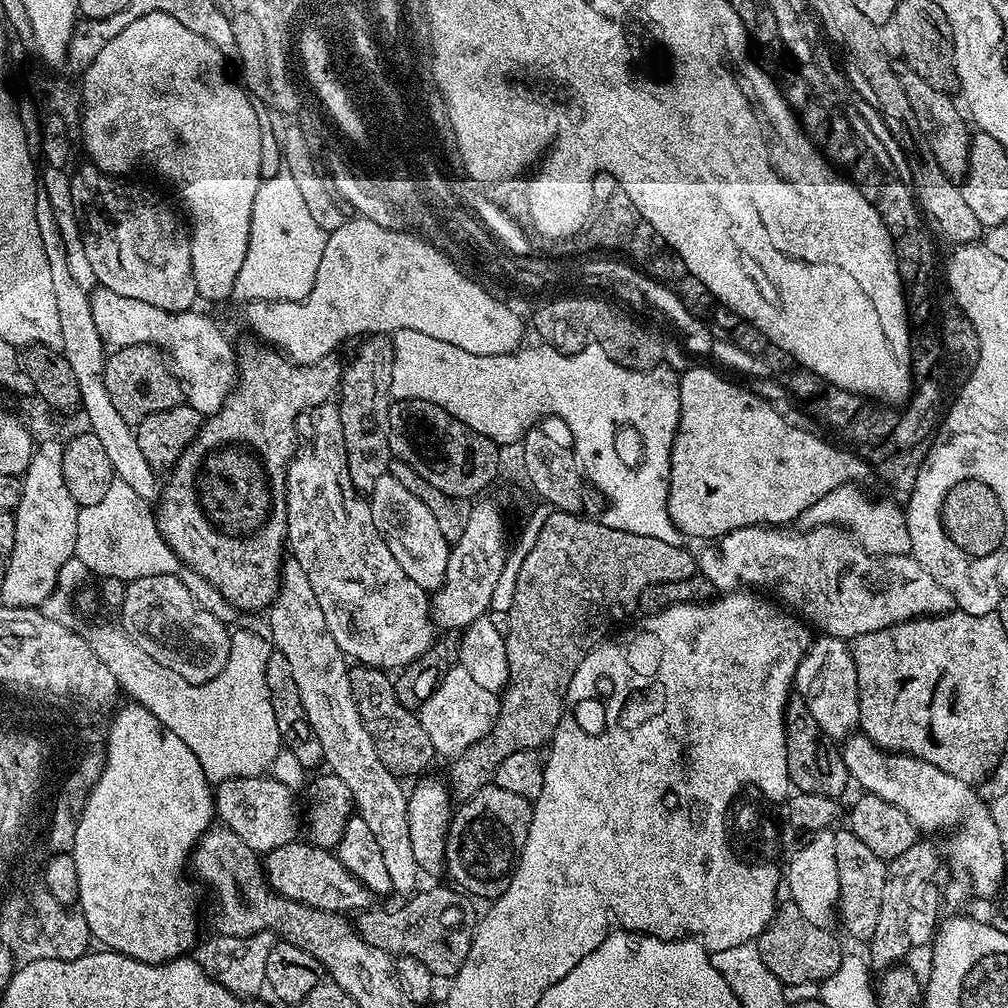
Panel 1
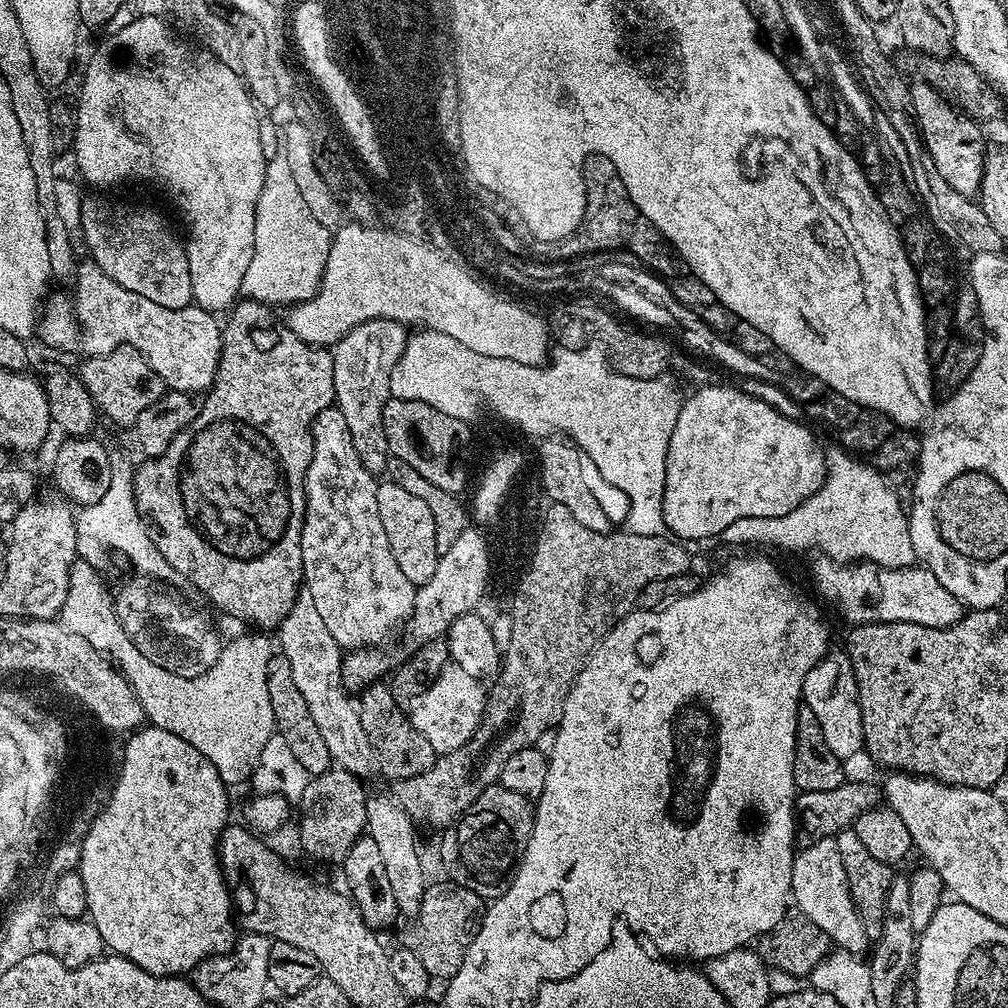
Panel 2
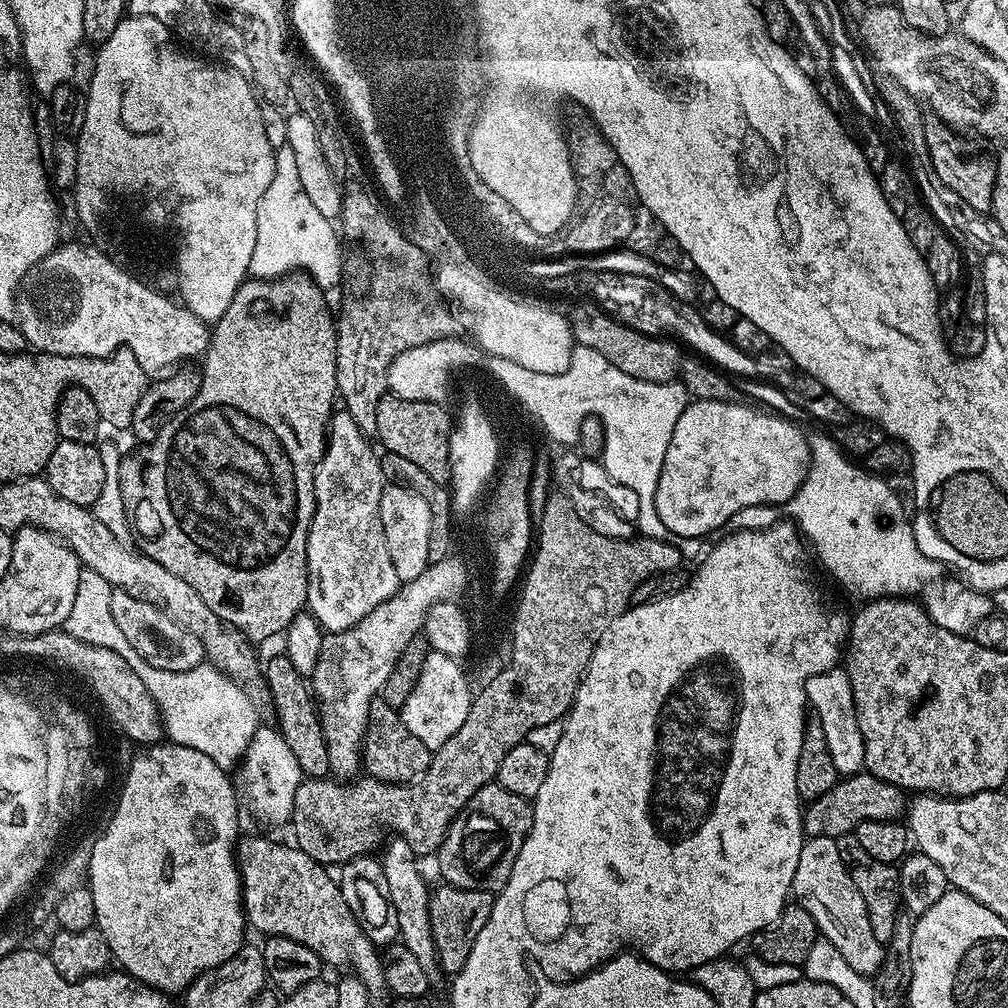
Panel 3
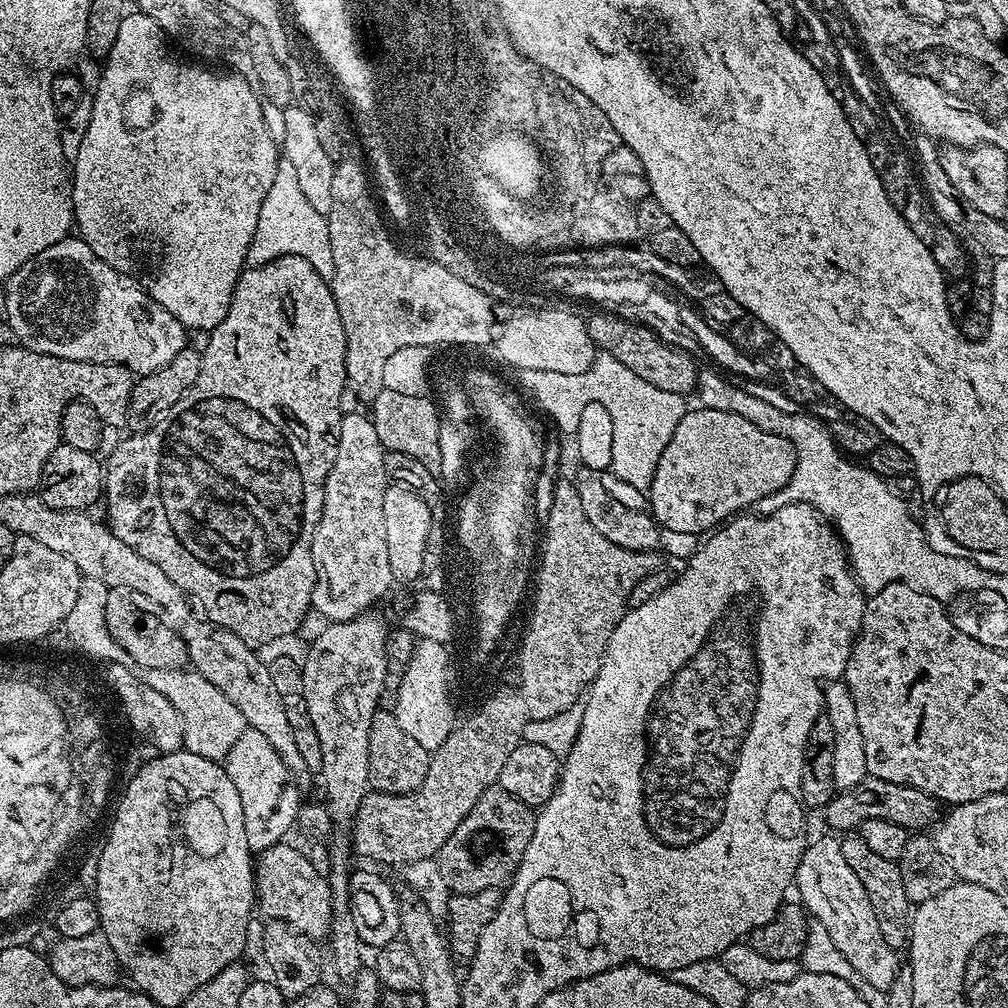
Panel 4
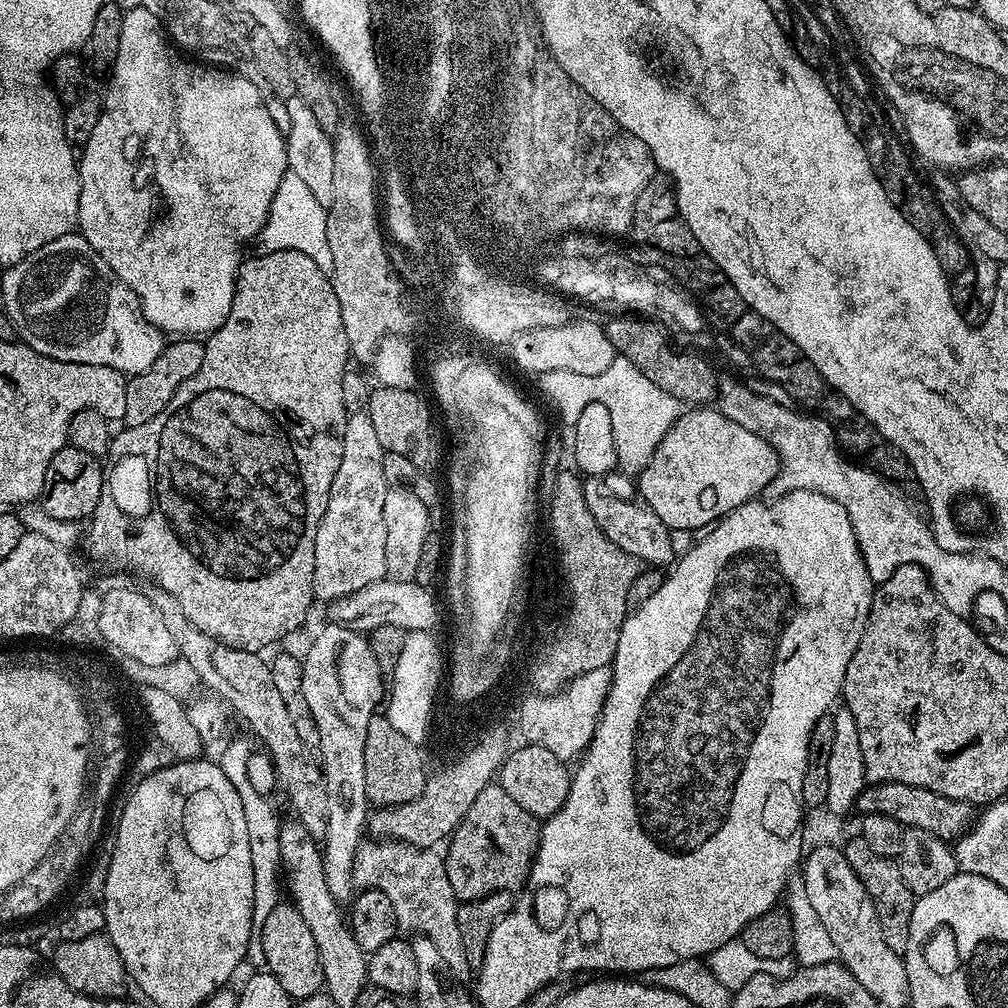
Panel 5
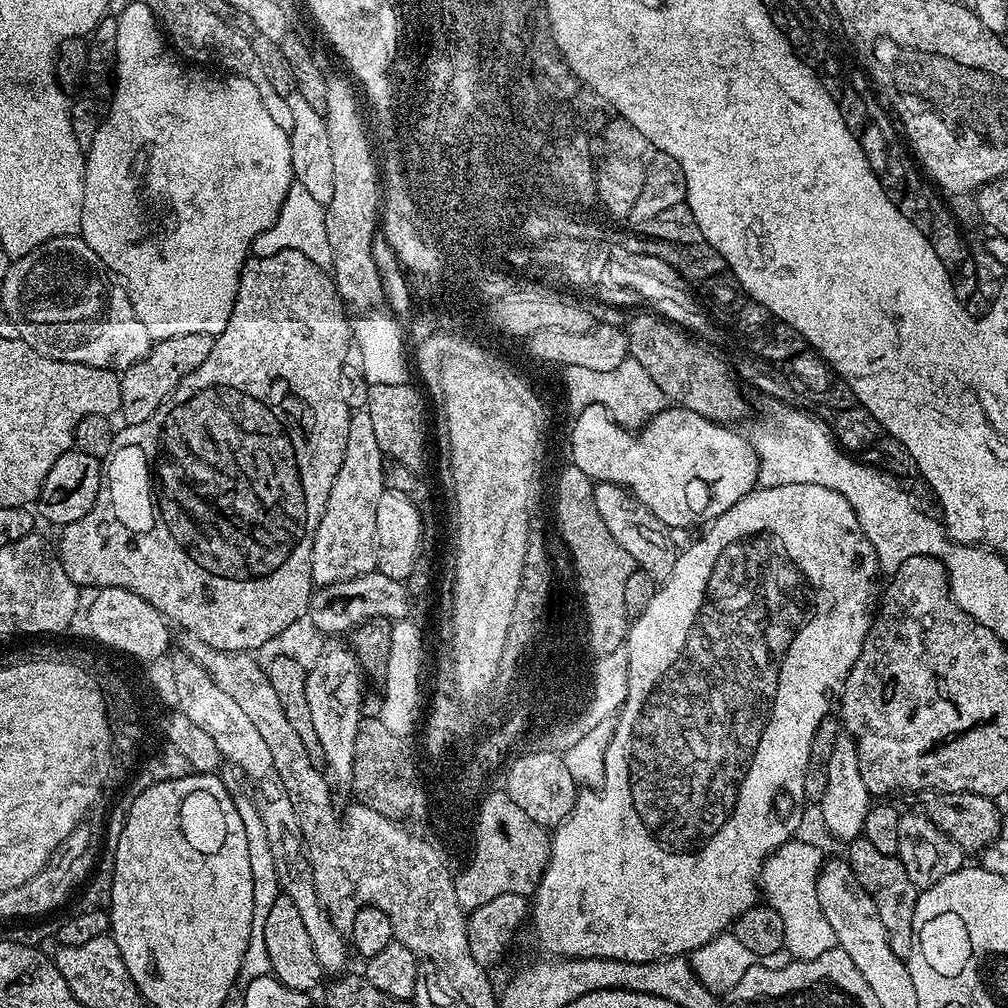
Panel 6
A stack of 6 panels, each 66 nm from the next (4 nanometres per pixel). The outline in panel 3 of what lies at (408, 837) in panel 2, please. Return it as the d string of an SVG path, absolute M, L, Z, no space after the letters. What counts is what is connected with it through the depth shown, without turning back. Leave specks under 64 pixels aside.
M392 838L392 841L383 849L382 863L386 882L390 882L390 902L394 902L394 910L398 914L398 930L400 931L398 940L418 958L422 965L422 970L426 970L426 978L429 982L436 982L442 976L440 971L440 959L436 956L436 943L430 924L430 887L424 881L424 876L420 873L421 861L416 855L416 851L402 838Z

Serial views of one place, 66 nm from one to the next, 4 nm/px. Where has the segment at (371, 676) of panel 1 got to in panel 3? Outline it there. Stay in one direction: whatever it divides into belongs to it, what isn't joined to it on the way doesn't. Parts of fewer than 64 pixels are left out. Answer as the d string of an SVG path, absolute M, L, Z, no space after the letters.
M376 698L369 710L368 729L362 749L362 768L371 779L387 784L415 784L432 764L433 749L422 746L400 721L399 711L381 698Z

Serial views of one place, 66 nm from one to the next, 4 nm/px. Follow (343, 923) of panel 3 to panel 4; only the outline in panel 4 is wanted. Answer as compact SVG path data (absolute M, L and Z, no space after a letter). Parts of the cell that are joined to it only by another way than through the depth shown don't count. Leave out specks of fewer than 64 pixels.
M281 842L254 860L256 903L268 920L281 920L311 940L323 941L331 930L331 890L325 873L315 868L294 845Z

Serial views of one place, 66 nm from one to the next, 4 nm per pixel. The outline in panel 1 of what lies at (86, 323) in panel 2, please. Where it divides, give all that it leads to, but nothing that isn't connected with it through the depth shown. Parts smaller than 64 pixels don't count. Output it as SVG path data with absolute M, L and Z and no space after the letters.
M97 287L91 293L94 326L98 326L98 334L105 345L113 349L134 346L135 344L153 344L160 349L170 361L170 367L176 373L176 379L186 389L186 402L194 410L200 412L201 417L207 418L223 408L224 400L236 387L238 379L238 352L230 341L224 337L224 332L208 316L203 316L197 310L186 312L167 312L158 306L150 306L150 302L138 302L138 298L124 298L122 294L114 294L114 290Z

